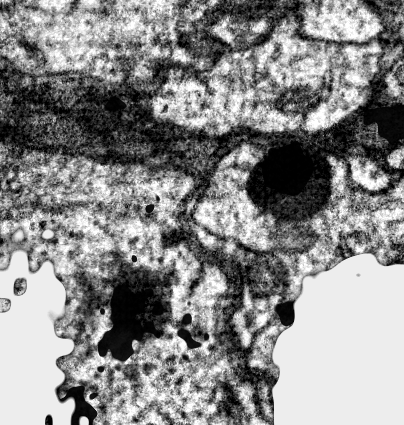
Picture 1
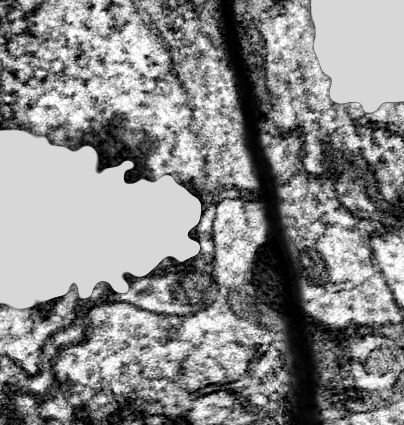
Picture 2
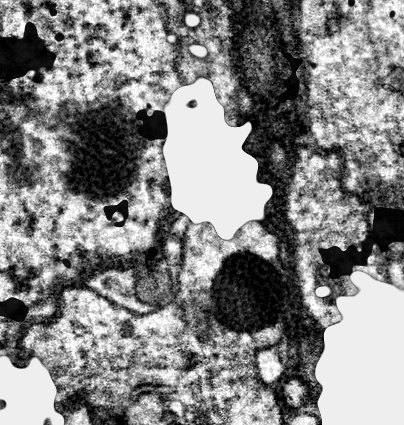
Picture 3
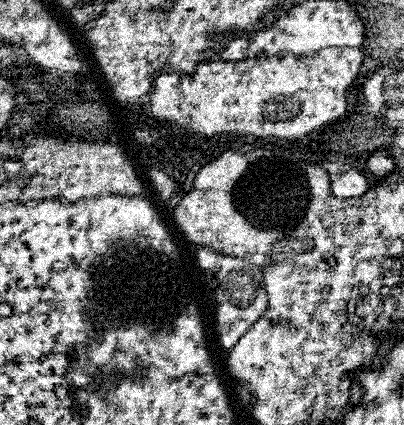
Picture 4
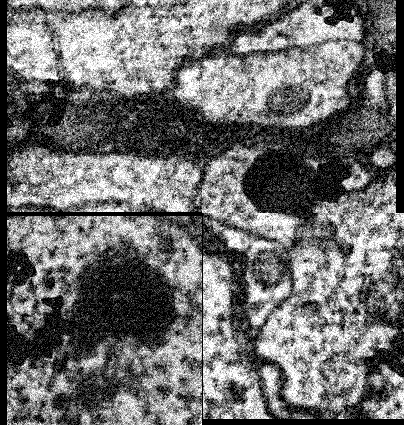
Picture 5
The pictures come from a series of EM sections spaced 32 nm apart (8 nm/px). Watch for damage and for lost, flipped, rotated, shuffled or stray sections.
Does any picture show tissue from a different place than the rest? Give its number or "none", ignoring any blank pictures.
none

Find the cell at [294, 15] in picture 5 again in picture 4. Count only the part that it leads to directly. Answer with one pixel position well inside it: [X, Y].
[321, 23]

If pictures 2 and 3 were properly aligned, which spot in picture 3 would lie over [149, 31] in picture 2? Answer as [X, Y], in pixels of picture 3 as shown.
[162, 25]

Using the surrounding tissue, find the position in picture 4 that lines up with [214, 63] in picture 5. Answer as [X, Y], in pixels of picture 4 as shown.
[208, 70]

